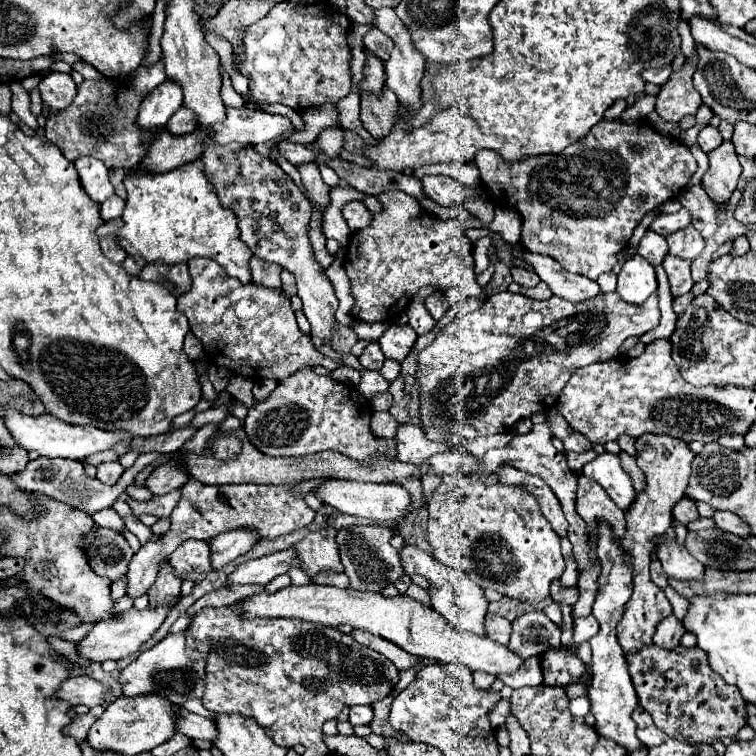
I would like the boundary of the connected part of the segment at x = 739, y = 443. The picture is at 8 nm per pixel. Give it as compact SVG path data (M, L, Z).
M723 434L723 438L719 438L719 444L729 450L743 450L745 448L743 438L737 434Z

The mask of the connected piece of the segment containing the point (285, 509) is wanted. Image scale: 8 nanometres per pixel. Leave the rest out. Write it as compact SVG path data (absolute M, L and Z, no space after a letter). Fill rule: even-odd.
M189 480L181 488L181 500L171 514L171 528L153 542L141 546L141 550L129 562L129 584L127 594L137 598L143 596L149 586L153 586L155 576L163 558L171 556L173 550L185 540L209 540L221 532L235 528L253 528L263 538L275 538L289 534L313 522L315 512L305 504L303 494L293 494L295 484L291 486L267 486L267 484L223 484L223 486L205 486L197 480Z

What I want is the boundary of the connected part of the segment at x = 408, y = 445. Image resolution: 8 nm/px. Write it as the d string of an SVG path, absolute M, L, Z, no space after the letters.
M401 424L397 430L397 458L399 462L407 462L413 466L427 466L427 458L431 454L447 452L449 446L439 440L427 440L423 434L421 426L411 426L411 424Z

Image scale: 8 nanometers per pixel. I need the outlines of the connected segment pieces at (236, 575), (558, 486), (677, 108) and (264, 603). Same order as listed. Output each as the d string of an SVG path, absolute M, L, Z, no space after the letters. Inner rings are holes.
M293 548L289 550L281 550L269 556L261 556L257 560L249 560L237 566L237 570L233 574L229 574L227 578L227 588L237 586L237 584L269 584L275 576L285 574L291 566L299 566L299 558L295 554Z
M545 420L543 424L535 424L529 434L525 434L525 436L513 436L513 440L511 440L505 448L501 448L501 450L497 450L497 448L489 450L489 452L483 456L483 466L485 466L485 472L487 472L487 474L493 474L493 472L495 472L495 466L499 466L501 462L507 462L507 464L511 464L511 466L515 466L515 468L519 468L519 470L525 470L525 472L531 472L531 474L543 478L543 482L555 492L555 496L559 498L559 502L561 502L561 506L563 506L563 514L565 514L565 518L567 518L567 522L569 522L569 532L567 532L567 536L569 536L569 540L571 540L571 544L573 544L573 552L575 552L573 556L575 556L575 560L579 562L579 568L587 568L589 562L591 562L589 552L587 552L587 544L585 544L589 532L587 532L587 526L585 526L583 518L579 518L579 514L577 514L577 510L575 510L577 476L569 470L565 454L559 452L559 450L555 450L555 446L551 444L551 440L553 440L551 422Z
M693 56L691 60L685 60L683 70L677 74L671 74L669 82L661 86L661 92L657 94L655 110L667 122L679 122L683 116L695 114L699 110L701 96L691 82L695 68L697 68L697 56Z
M319 584L289 586L275 594L261 592L251 598L245 598L241 612L245 618L281 616L281 618L299 618L299 620L307 620L307 622L317 622L323 626L349 624L353 628L367 630L375 636L387 638L393 644L397 644L399 648L403 648L415 656L431 658L431 660L437 660L443 664L457 662L457 664L469 666L471 670L481 670L481 672L489 672L495 676L519 672L519 668L523 668L523 664L525 664L525 660L521 656L517 656L517 652L513 652L509 646L503 646L485 636L477 636L477 634L471 634L465 630L455 630L433 608L427 608L427 606L415 602L413 598L401 596L401 594L387 598L387 596L381 596L375 592L363 592L363 590L351 590L351 588L341 590L335 586L319 586Z

